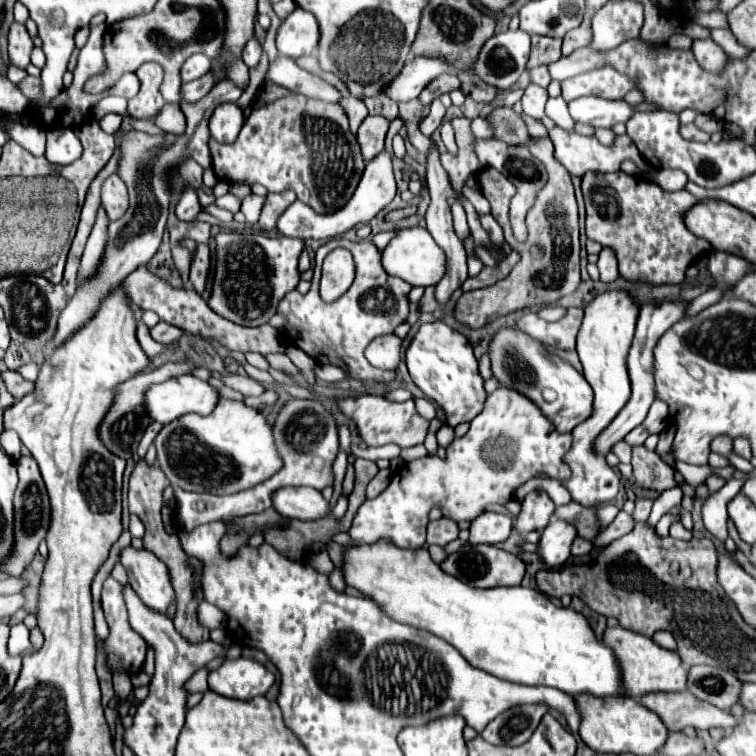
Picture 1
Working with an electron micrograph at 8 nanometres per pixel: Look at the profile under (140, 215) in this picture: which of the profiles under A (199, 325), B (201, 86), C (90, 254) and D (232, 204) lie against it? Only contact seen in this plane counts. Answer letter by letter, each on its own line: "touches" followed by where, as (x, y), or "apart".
A: touches (130, 274)
B: touches (199, 99)
C: touches (100, 256)
D: apart

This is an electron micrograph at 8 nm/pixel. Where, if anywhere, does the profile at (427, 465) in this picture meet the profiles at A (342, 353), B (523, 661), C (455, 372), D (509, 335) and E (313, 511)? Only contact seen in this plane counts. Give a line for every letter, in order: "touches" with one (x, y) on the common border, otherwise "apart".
A: apart
B: touches (392, 543)
C: touches (481, 409)
D: touches (536, 407)
E: apart

